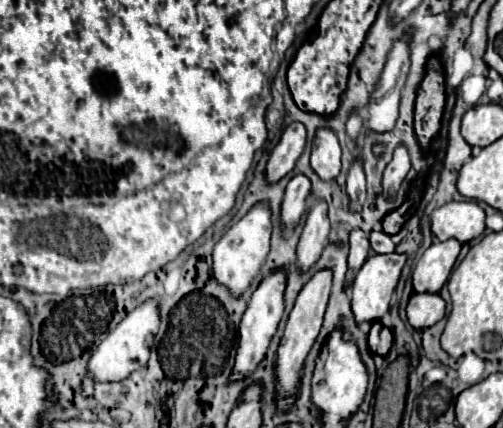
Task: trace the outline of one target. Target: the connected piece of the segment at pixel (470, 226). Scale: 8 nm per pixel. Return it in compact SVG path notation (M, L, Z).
M448 202L436 208L430 216L432 234L438 240L456 238L458 242L470 242L484 232L484 210L476 202Z

